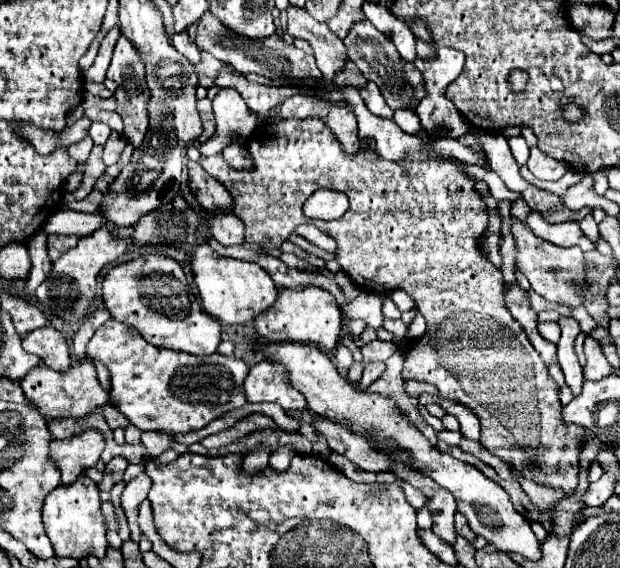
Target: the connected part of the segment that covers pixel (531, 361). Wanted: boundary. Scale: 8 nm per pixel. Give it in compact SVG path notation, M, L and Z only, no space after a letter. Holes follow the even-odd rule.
M308 116L304 120L284 118L278 122L262 122L252 134L254 136L246 142L246 150L254 162L252 170L230 168L224 162L222 154L202 156L200 160L204 170L218 178L218 182L222 182L230 192L234 214L238 214L238 218L242 218L246 226L246 242L260 244L266 250L277 249L298 225L305 222L302 207L304 200L314 190L336 188L348 194L350 208L346 210L346 214L334 222L322 222L322 230L338 240L336 262L358 284L360 290L374 294L390 294L396 288L406 290L416 300L420 314L426 318L426 334L418 340L404 342L402 346L402 378L434 384L442 400L454 400L468 406L482 424L482 446L498 458L510 462L516 474L522 474L524 478L530 478L538 484L560 486L566 494L574 492L574 488L578 486L580 448L584 444L584 438L594 436L588 430L582 430L582 426L566 424L562 420L558 386L550 378L548 368L530 344L524 328L518 320L512 318L504 304L502 272L482 254L480 248L482 236L488 228L488 206L482 206L484 198L478 198L478 194L470 198L474 180L468 178L464 168L458 166L454 160L442 158L426 158L418 162L406 156L404 160L388 162L372 150L346 154L340 148L340 142L334 138L332 130L318 116ZM430 342L482 342L482 346L490 346L490 350L498 350L498 354L510 354L510 378L518 378L518 382L522 382L522 398L530 398L530 402L534 402L534 410L538 410L538 438L534 438L534 442L522 442L522 438L526 438L526 426L520 426L514 420L502 420L498 418L498 414L490 414L490 410L486 410L486 402L482 402L482 398L478 398L478 394L474 394L474 390L466 386L466 378L462 378L462 374L454 374L454 370L450 370L446 362L438 362L438 350L430 350Z

